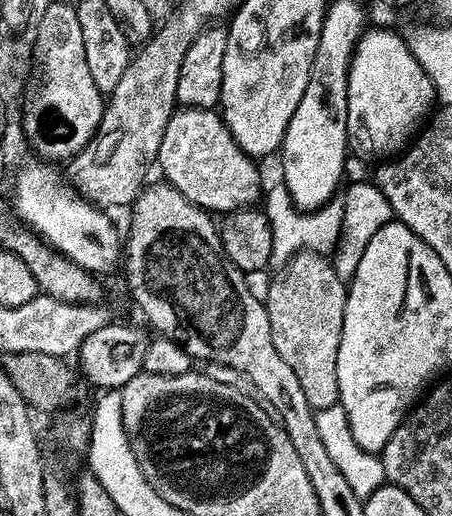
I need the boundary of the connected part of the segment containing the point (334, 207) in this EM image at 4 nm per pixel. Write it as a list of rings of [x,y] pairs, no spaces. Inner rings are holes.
[[[277,182],[266,189],[263,198],[263,211],[270,222],[270,231],[273,234],[273,248],[270,250],[270,260],[268,265],[270,267],[277,267],[277,270],[286,267],[287,263],[293,257],[304,251],[306,248],[312,248],[316,253],[328,255],[333,249],[335,243],[339,241],[341,220],[343,219],[343,201],[339,198],[331,199],[326,205],[319,207],[314,212],[301,211],[295,205],[284,183]]]

